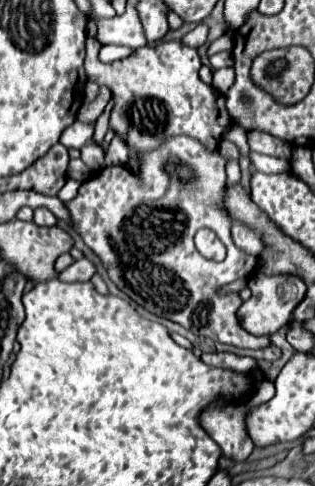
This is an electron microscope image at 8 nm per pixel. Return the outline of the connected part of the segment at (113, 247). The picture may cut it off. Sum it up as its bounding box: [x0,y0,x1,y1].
[67,136,271,348]

